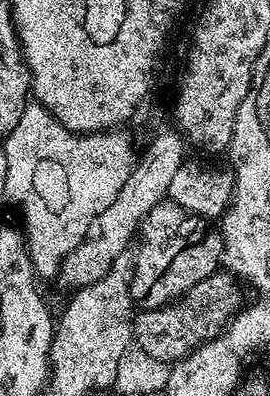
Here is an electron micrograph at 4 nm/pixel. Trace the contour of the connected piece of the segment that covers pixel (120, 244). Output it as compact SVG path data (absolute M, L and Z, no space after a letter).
M166 130L153 133L154 141L147 146L146 154L137 159L128 176L128 182L124 182L124 186L120 188L120 194L116 194L113 202L96 218L80 246L76 246L76 250L72 250L63 260L60 280L63 280L70 290L100 282L100 278L104 278L104 274L112 268L112 262L116 262L116 258L120 258L120 254L131 247L132 241L139 235L144 218L148 218L150 211L167 199L172 178L187 159L188 144L181 132L164 131Z

